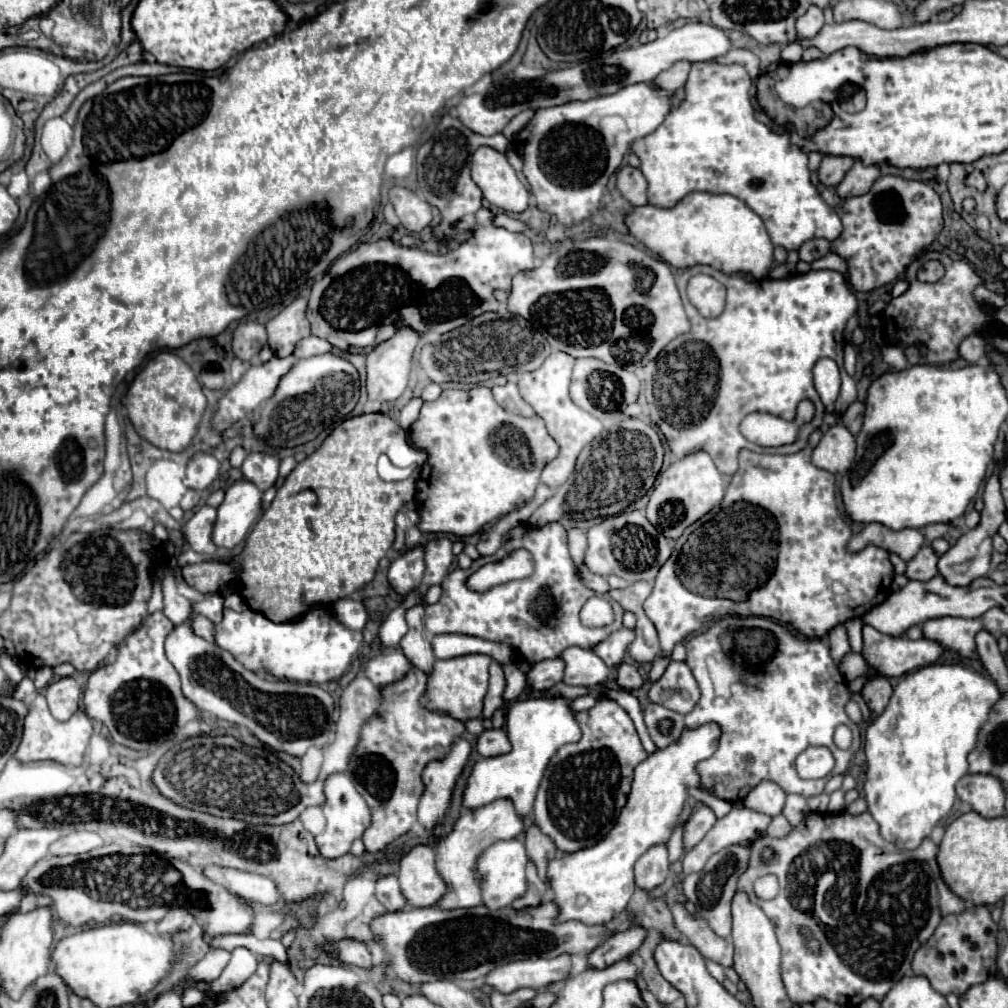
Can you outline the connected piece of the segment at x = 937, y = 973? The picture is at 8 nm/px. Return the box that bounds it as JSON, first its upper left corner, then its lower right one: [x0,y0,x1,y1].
[913,903,997,995]

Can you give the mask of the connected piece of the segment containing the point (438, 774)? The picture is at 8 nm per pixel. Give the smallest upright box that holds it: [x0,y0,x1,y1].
[419,739,471,829]

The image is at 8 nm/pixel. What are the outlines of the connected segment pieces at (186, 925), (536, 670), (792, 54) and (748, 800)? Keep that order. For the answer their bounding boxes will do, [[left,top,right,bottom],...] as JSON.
[[157,907,193,935],[527,657,565,691],[781,37,803,65],[743,781,785,815]]

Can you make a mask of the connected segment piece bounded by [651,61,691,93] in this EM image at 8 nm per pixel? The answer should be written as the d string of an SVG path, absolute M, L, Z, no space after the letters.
M681 61L681 63L675 63L675 67L667 69L667 71L661 71L655 79L653 79L653 87L659 87L667 93L677 93L679 89L683 89L685 81L687 81L687 75L689 75L689 63L687 61Z

